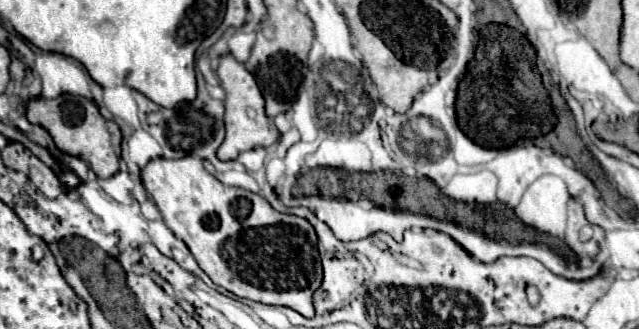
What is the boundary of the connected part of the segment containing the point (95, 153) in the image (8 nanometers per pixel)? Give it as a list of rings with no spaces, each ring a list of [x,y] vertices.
[[[63,94],[51,100],[41,96],[31,98],[27,106],[27,118],[29,122],[43,126],[51,134],[59,150],[83,158],[99,178],[111,178],[119,170],[117,156],[111,146],[111,134],[107,132],[105,120],[99,114],[93,100],[87,100],[83,96],[73,96],[73,94]]]

